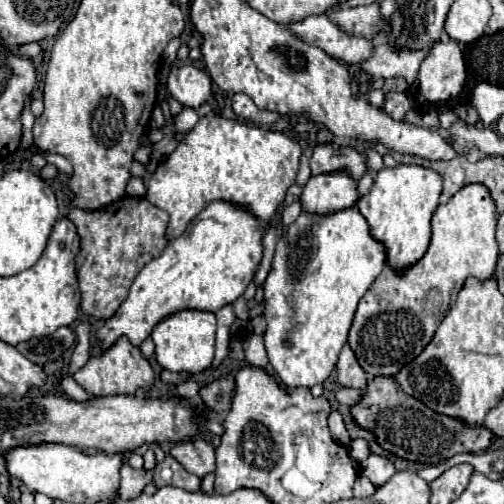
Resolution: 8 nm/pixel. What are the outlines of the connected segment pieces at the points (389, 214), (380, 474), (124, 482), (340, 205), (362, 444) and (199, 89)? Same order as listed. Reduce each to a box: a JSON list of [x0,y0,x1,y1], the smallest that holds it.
[[358,165,440,273],[362,455,396,487],[120,463,154,499],[300,171,358,215],[348,439,370,463],[168,65,212,109]]

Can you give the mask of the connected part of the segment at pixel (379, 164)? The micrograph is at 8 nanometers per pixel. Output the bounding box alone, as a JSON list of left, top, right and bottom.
[364,149,384,173]

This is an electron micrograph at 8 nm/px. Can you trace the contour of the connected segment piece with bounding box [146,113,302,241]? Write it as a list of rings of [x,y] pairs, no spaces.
[[[210,113],[198,121],[198,125],[186,135],[184,143],[176,147],[174,153],[168,155],[164,163],[158,165],[156,173],[152,175],[146,191],[146,199],[168,211],[170,221],[166,229],[166,239],[176,239],[182,235],[182,231],[188,227],[190,219],[198,215],[208,203],[212,201],[228,201],[242,209],[248,209],[250,215],[254,215],[258,221],[268,223],[270,217],[276,213],[278,205],[284,201],[284,195],[288,187],[294,183],[298,167],[300,167],[300,145],[286,133],[268,131],[260,127],[250,127],[244,123],[238,123],[234,119],[224,119],[218,113]]]

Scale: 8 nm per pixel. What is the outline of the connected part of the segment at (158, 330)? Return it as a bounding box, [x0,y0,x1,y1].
[152,311,216,375]

